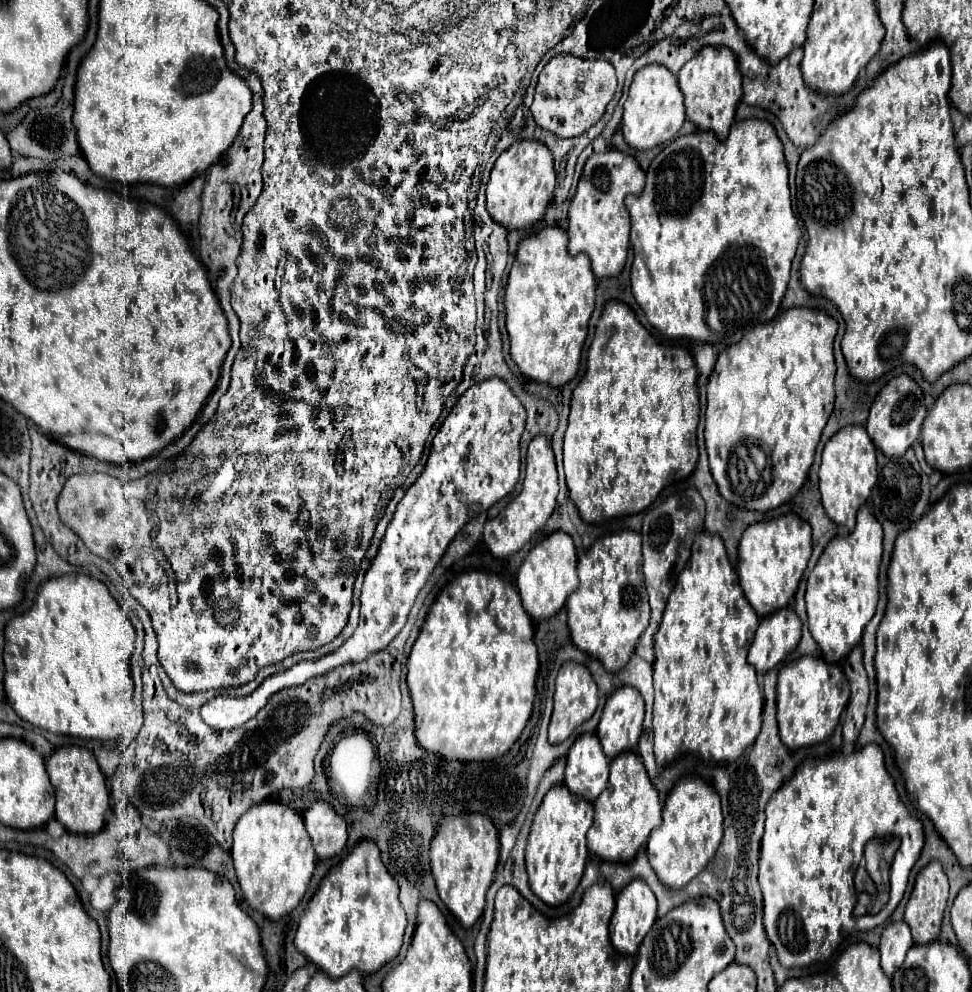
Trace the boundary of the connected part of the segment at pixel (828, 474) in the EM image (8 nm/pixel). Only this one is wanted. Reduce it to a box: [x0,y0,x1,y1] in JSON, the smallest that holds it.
[819,426,877,532]

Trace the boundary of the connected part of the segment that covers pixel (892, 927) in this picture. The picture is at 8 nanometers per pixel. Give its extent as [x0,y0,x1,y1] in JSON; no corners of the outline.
[881,922,913,976]

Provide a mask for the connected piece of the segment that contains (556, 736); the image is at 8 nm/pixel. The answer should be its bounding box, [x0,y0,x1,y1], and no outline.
[549,662,599,744]

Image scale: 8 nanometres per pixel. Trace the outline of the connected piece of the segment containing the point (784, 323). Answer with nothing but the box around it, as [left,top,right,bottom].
[705,308,837,510]

